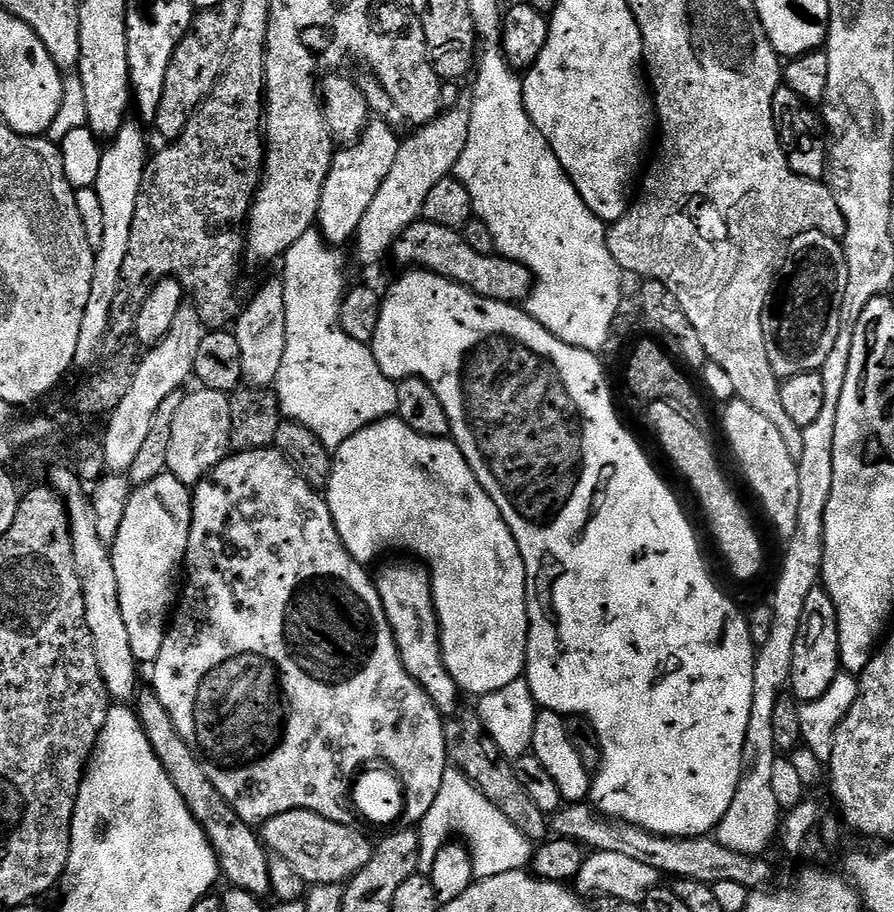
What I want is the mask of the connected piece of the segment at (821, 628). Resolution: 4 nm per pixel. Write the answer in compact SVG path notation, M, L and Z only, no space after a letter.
M822 586L810 590L806 607L802 609L802 622L798 626L798 638L794 642L794 662L790 681L791 695L797 701L807 702L822 698L830 690L830 682L841 675L840 635L838 634L838 614L830 594Z

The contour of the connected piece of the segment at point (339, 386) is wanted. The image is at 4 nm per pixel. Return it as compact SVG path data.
M313 230L302 234L302 238L298 238L298 242L294 242L294 246L290 246L290 250L285 252L282 257L282 265L284 264L282 279L284 282L284 293L286 294L286 354L282 354L282 366L278 370L274 385L276 397L280 399L281 413L287 419L293 420L295 424L301 424L306 430L310 430L320 440L322 446L329 450L340 448L342 442L346 442L346 438L358 434L358 430L362 430L379 420L395 417L398 410L397 381L386 378L386 374L382 374L382 370L378 366L378 362L374 358L369 345L362 342L354 342L354 338L350 338L350 334L346 334L346 330L342 330L340 307L344 301L346 283L344 284L344 256L340 252L343 251L339 247L330 246L328 241L320 235L319 231Z

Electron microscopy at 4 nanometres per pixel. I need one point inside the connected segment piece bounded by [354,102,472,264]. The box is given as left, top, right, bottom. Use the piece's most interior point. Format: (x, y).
(432, 153)

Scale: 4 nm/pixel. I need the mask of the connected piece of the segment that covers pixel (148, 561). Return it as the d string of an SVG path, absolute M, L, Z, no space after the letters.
M165 474L154 478L154 482L133 487L132 497L126 506L126 514L122 518L122 526L118 526L118 538L112 541L110 547L112 550L112 561L114 562L114 574L118 574L118 602L122 602L122 618L126 622L126 630L130 633L130 650L134 650L134 658L144 666L155 664L158 653L162 650L164 633L168 630L170 617L174 612L174 605L178 600L178 580L176 584L176 575L181 575L182 565L185 563L188 554L188 539L190 538L190 526L192 525L192 492L189 485L182 483L178 478L171 474Z

